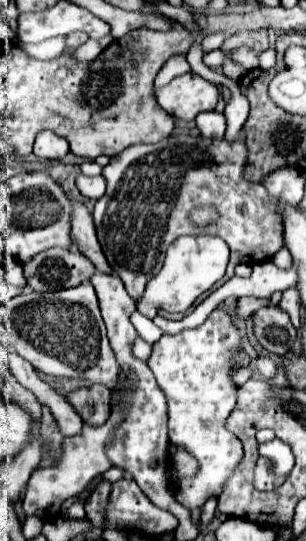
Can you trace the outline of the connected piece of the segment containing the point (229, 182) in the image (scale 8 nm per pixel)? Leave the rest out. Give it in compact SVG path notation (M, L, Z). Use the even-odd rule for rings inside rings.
M242 133L236 143L170 135L154 145L126 147L102 169L108 187L94 205L94 225L110 267L124 281L126 291L134 301L144 295L146 283L162 269L168 245L180 235L214 233L230 245L232 257L224 279L217 287L202 294L185 313L158 311L160 317L169 320L178 320L191 313L234 275L238 263L246 259L248 263L260 263L272 259L282 249L282 223L278 221L278 215L264 205L270 201L270 195L260 183L246 183L246 179L242 179L244 163L246 145ZM202 203L218 205L220 213L220 219L206 229L194 227L188 219L190 209Z

